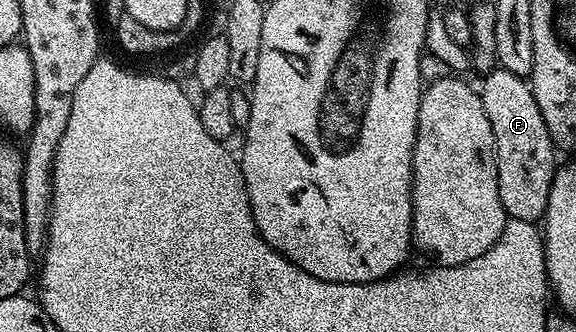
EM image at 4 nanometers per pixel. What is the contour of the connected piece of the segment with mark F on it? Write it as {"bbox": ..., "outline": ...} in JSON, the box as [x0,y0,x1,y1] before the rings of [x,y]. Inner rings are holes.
{"bbox":[478,67,558,222],"outline":[[[497,67],[483,74],[481,81],[484,82],[478,85],[478,92],[494,131],[498,195],[504,212],[514,221],[539,222],[546,211],[550,183],[558,168],[558,150],[548,134],[546,119],[542,119],[531,84],[525,78]]]}

